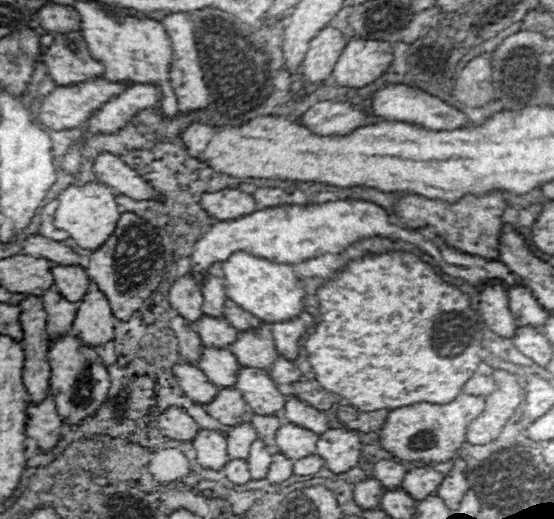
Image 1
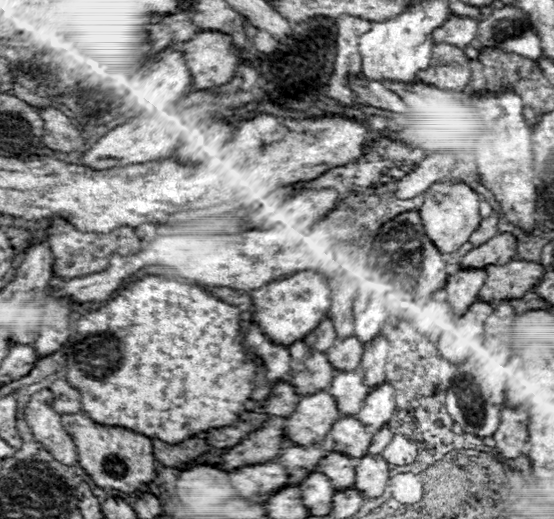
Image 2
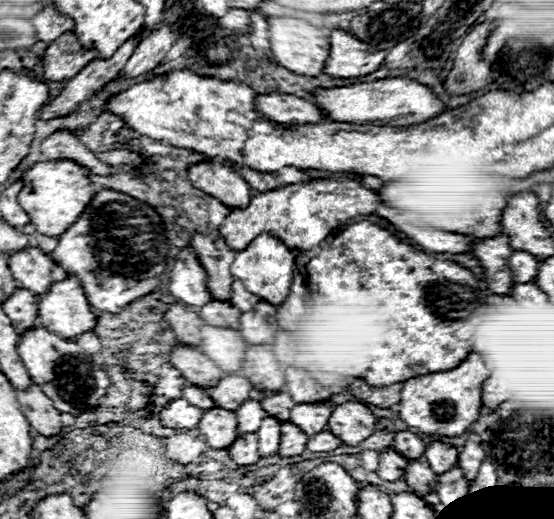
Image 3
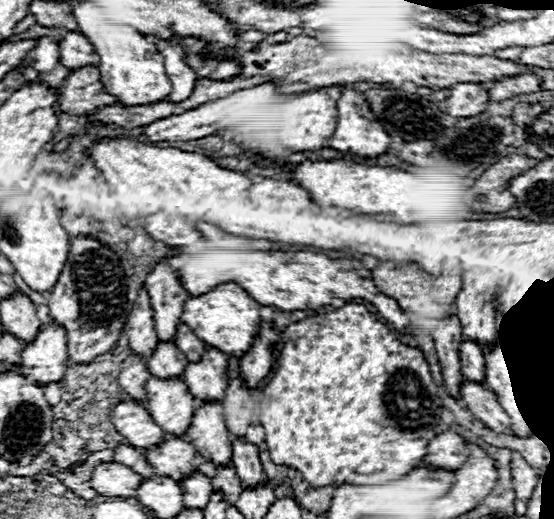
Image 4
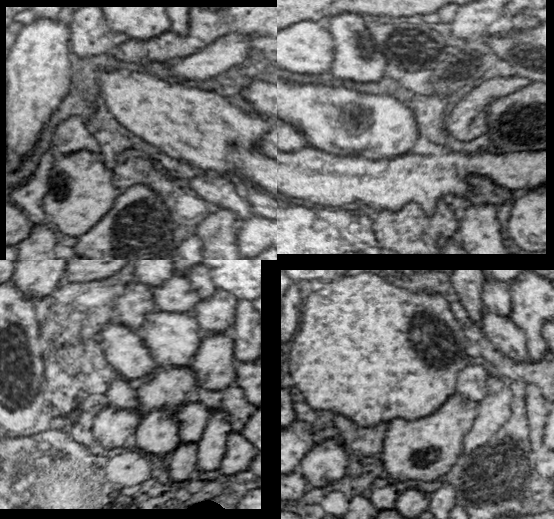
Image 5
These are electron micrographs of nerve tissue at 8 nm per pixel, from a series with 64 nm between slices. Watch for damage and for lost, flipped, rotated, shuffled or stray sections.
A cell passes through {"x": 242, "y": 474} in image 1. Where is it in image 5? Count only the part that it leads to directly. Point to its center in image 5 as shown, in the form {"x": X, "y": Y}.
{"x": 182, "y": 459}

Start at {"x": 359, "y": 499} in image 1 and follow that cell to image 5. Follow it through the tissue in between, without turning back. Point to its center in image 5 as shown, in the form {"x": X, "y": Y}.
{"x": 361, "y": 514}

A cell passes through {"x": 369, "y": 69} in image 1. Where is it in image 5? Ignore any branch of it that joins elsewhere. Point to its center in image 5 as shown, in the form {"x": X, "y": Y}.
{"x": 356, "y": 57}

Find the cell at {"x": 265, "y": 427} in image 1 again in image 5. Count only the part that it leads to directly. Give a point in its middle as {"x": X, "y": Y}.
{"x": 240, "y": 413}

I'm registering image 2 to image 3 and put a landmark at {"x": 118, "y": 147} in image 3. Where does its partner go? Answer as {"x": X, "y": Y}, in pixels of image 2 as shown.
{"x": 400, "y": 164}

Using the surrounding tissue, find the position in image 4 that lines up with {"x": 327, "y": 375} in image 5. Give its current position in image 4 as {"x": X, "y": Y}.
{"x": 292, "y": 425}

